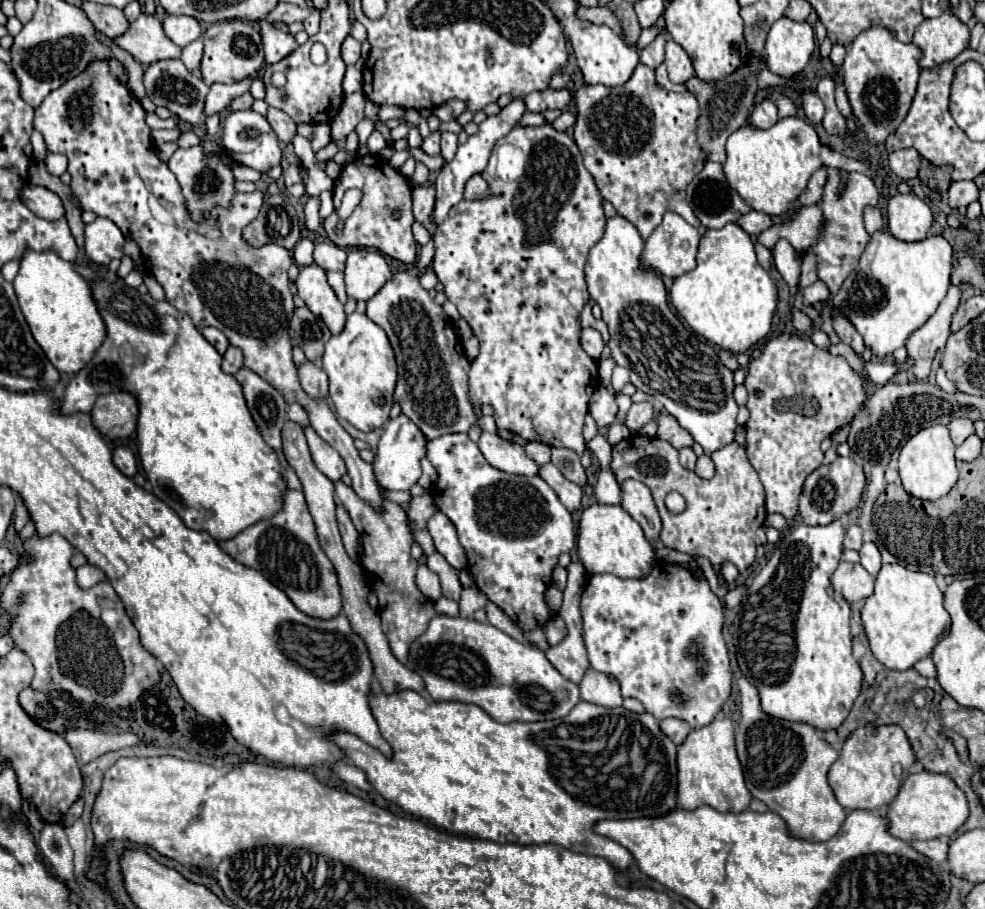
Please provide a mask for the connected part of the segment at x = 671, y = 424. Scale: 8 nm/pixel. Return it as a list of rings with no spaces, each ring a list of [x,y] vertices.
[[[661,413],[657,425],[659,425],[659,429],[657,429],[657,437],[669,441],[675,449],[691,447],[691,445],[695,443],[693,437],[691,437],[691,433],[685,431],[685,429],[675,421],[675,417],[671,417],[669,413]]]

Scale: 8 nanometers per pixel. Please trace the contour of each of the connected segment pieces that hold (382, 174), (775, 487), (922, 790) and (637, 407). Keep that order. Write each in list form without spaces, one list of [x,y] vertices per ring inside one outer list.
[[[365,155],[365,157],[359,157],[353,163],[343,167],[341,177],[333,189],[335,209],[341,205],[343,193],[353,187],[363,191],[363,199],[355,207],[351,217],[345,221],[341,235],[335,233],[335,225],[339,221],[337,213],[329,215],[323,221],[323,227],[329,235],[329,239],[339,247],[375,247],[393,259],[399,259],[403,263],[415,263],[417,243],[411,233],[411,225],[415,219],[411,213],[411,185],[409,185],[409,181],[401,173],[393,171],[393,167],[385,159],[381,159],[379,155]]]
[[[783,333],[771,339],[761,351],[761,357],[749,363],[745,387],[749,391],[747,409],[751,413],[745,425],[747,457],[759,473],[759,479],[765,487],[767,513],[779,513],[785,519],[793,519],[797,513],[797,499],[805,483],[805,477],[821,465],[821,441],[831,437],[835,429],[849,425],[853,417],[861,411],[867,399],[867,377],[857,373],[843,357],[831,355],[829,351],[815,347],[809,337],[797,333]]]
[[[911,773],[905,777],[897,797],[887,805],[887,829],[901,841],[913,839],[935,839],[941,835],[955,833],[967,819],[969,807],[963,791],[947,777],[937,773]]]
[[[643,401],[643,403],[633,403],[631,409],[627,411],[627,417],[625,417],[625,425],[631,429],[631,431],[641,431],[641,427],[653,417],[653,407]]]

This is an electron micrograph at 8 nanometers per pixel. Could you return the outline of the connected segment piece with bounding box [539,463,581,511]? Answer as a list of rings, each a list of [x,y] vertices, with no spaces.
[[[551,463],[547,465],[541,465],[539,469],[539,475],[543,477],[543,481],[547,481],[547,485],[557,493],[559,501],[569,509],[569,511],[575,511],[579,505],[581,505],[581,487],[575,485],[573,481],[567,481],[559,469]]]

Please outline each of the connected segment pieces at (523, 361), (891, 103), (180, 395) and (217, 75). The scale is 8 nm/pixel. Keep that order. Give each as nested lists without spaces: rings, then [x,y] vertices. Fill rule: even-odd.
[[[543,123],[539,127],[515,127],[511,133],[501,137],[491,153],[489,165],[481,173],[483,179],[489,183],[489,195],[479,201],[461,201],[459,205],[451,207],[451,213],[447,215],[447,221],[439,225],[435,231],[435,259],[433,259],[433,271],[439,275],[439,281],[445,287],[445,295],[449,301],[459,309],[461,317],[471,325],[473,335],[479,339],[479,355],[471,363],[469,373],[469,397],[473,407],[477,409],[481,403],[487,403],[493,407],[493,417],[499,429],[507,429],[511,433],[517,433],[519,437],[527,441],[541,441],[549,447],[567,447],[573,449],[577,455],[583,455],[585,451],[585,439],[583,439],[583,417],[587,413],[587,403],[591,399],[591,393],[599,386],[597,361],[593,361],[581,347],[581,309],[589,301],[587,281],[585,281],[585,265],[589,257],[589,249],[601,241],[605,233],[607,217],[603,213],[603,195],[593,179],[593,175],[585,169],[583,157],[575,145],[575,141],[565,133],[555,129],[551,123]]]
[[[871,27],[859,33],[849,45],[841,65],[843,85],[847,89],[857,127],[867,135],[871,145],[883,145],[907,117],[919,79],[919,57],[919,47],[895,41],[893,33],[883,27]]]
[[[93,279],[91,281],[91,293],[93,293],[93,299],[95,299],[95,305],[105,321],[105,327],[107,327],[107,337],[103,341],[103,345],[97,349],[97,353],[93,355],[93,359],[71,379],[71,383],[67,385],[65,393],[63,393],[63,413],[75,413],[75,411],[81,411],[81,413],[89,413],[93,409],[95,399],[97,395],[107,395],[107,393],[115,393],[115,391],[127,391],[131,393],[135,399],[137,399],[137,405],[139,405],[139,421],[137,421],[137,449],[139,449],[139,459],[141,459],[141,465],[145,469],[145,475],[151,483],[151,489],[153,493],[165,501],[181,519],[183,523],[189,527],[189,529],[201,529],[201,531],[207,531],[211,537],[215,537],[217,541],[221,539],[231,539],[235,537],[239,531],[243,531],[245,527],[253,525],[255,521],[261,521],[261,519],[267,519],[271,517],[273,513],[277,513],[281,509],[281,495],[285,491],[285,479],[283,479],[283,473],[281,473],[281,465],[279,465],[279,459],[275,455],[275,451],[271,447],[265,445],[265,441],[259,437],[259,431],[255,429],[255,423],[251,421],[251,413],[245,405],[245,399],[243,399],[243,393],[241,393],[241,385],[235,381],[233,375],[227,375],[223,373],[221,369],[221,355],[217,353],[217,349],[199,333],[199,329],[193,325],[191,317],[185,317],[183,313],[175,311],[167,301],[155,301],[149,293],[141,295],[137,289],[133,287],[127,287],[121,279],[117,281],[107,281],[107,279]],[[201,511],[211,511],[211,517],[207,519],[207,523],[199,523],[197,517],[201,515]]]
[[[221,21],[209,25],[203,35],[205,51],[201,59],[201,75],[207,85],[213,83],[237,83],[249,77],[257,77],[265,59],[263,59],[263,43],[261,33],[251,21]]]

